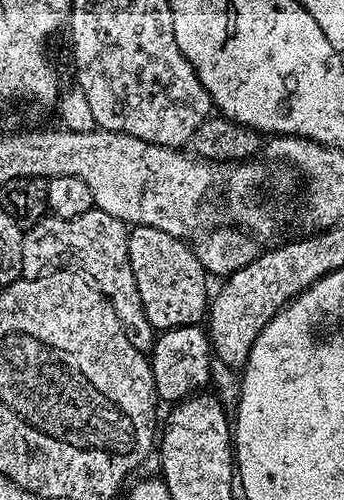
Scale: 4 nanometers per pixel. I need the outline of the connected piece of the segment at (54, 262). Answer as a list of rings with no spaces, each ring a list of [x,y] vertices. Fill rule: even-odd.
[[[96,207],[88,209],[75,219],[63,219],[52,215],[24,230],[22,278],[44,277],[50,271],[79,273],[89,278],[98,291],[113,304],[115,315],[131,343],[140,353],[148,354],[153,348],[155,330],[139,299],[139,287],[135,287],[135,271],[131,271],[129,258],[130,226],[124,221],[107,215]]]

